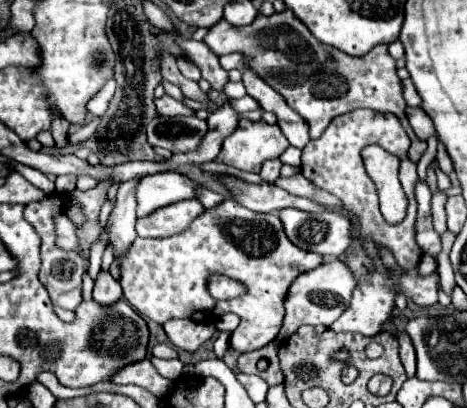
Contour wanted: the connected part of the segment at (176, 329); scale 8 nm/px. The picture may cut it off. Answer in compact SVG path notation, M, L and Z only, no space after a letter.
M189 319L169 320L163 324L163 328L174 346L189 353L196 351L217 330L215 324L207 326Z

